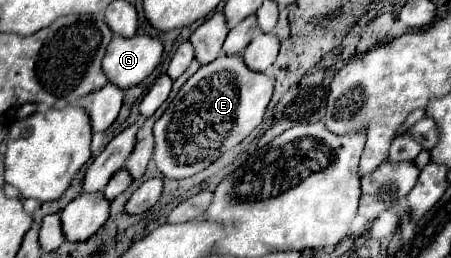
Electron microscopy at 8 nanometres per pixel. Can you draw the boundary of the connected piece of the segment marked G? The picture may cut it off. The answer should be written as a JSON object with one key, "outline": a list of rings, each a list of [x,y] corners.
{"outline":[[[114,36],[104,56],[104,74],[122,90],[142,82],[160,62],[164,46],[152,36]]]}

